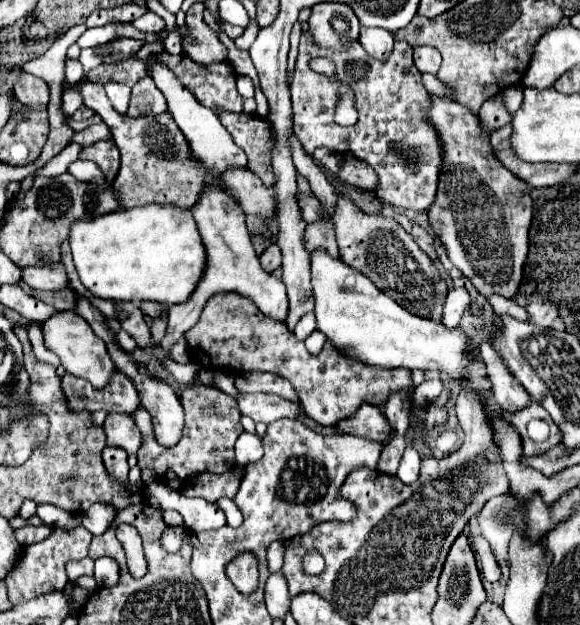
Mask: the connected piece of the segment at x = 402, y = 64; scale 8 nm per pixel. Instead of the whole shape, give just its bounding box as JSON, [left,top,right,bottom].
[290,31,440,211]

